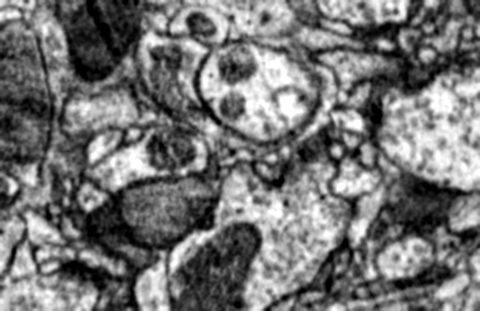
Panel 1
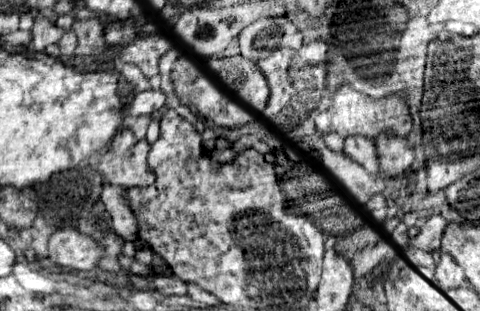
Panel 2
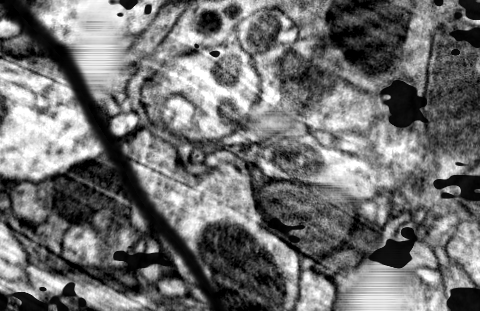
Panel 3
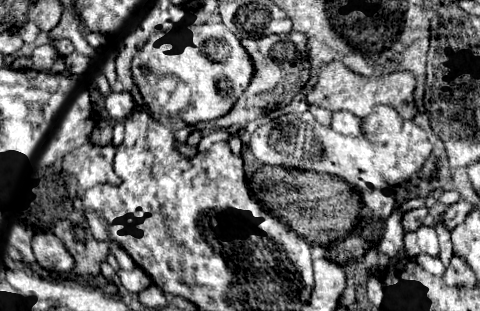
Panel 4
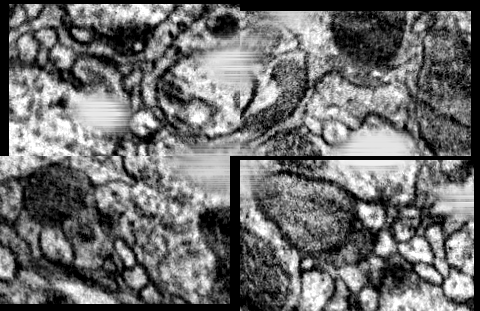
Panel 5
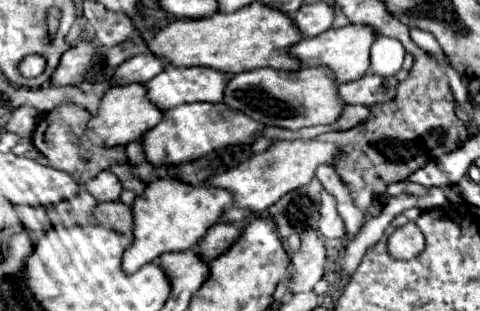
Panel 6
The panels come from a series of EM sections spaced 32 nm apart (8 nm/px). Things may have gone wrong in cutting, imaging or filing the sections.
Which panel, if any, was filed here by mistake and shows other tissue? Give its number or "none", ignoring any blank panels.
6

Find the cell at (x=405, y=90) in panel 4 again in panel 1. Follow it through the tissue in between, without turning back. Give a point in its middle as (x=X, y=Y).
(x=119, y=109)

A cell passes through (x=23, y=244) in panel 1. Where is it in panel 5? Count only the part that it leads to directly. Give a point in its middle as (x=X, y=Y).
(x=460, y=287)

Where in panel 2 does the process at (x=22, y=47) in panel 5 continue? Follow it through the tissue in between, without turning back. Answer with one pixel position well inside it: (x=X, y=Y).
(x=44, y=33)

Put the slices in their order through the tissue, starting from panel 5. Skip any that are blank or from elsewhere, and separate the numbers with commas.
5, 4, 3, 2, 1

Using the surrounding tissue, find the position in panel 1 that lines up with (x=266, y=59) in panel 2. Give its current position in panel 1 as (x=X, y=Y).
(x=204, y=47)

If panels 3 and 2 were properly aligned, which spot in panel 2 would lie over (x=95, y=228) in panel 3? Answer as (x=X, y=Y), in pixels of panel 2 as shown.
(x=80, y=234)

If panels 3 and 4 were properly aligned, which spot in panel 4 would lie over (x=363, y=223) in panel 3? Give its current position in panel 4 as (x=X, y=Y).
(x=368, y=211)

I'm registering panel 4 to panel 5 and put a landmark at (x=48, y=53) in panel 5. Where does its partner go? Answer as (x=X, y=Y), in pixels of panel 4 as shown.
(x=64, y=61)

